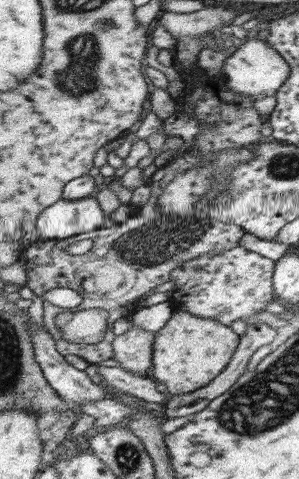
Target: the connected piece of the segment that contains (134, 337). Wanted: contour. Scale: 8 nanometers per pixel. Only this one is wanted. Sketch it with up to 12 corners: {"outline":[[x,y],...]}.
{"outline":[[135,324],[114,342],[134,373],[152,368],[155,336]]}

